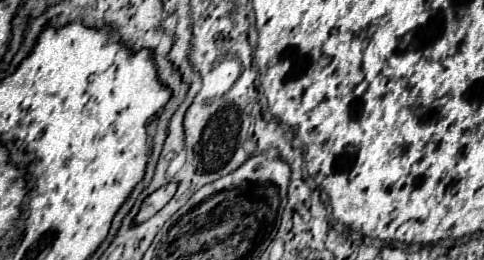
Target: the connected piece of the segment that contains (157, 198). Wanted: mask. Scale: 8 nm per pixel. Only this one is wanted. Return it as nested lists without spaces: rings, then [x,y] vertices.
[[[170,182],[170,184],[162,186],[162,188],[158,188],[156,192],[152,192],[150,196],[146,196],[144,202],[142,202],[142,206],[140,206],[140,210],[138,210],[138,214],[132,218],[132,226],[146,222],[146,220],[152,218],[160,208],[164,208],[164,206],[170,202],[170,198],[174,196],[176,188],[178,188],[178,184],[176,184],[176,182]]]

